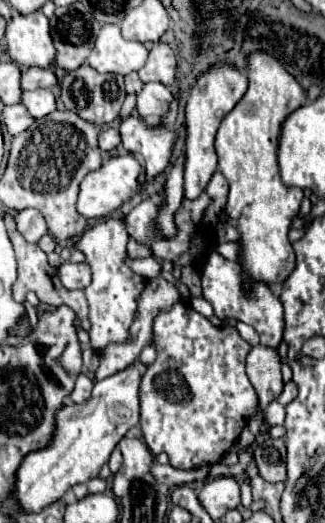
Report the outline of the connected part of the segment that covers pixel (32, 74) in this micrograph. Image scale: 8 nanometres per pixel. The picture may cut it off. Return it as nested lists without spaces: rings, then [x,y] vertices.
[[[27,67],[23,71],[23,79],[21,79],[21,87],[25,91],[29,91],[29,89],[51,89],[57,83],[59,83],[57,75],[51,69],[41,69],[41,67]]]

